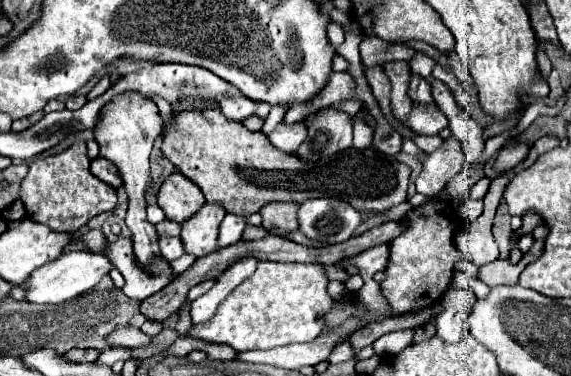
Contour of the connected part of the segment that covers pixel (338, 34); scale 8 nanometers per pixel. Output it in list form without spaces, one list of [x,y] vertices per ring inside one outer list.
[[[328,23],[328,41],[332,47],[338,47],[344,41],[344,31],[338,23]]]

